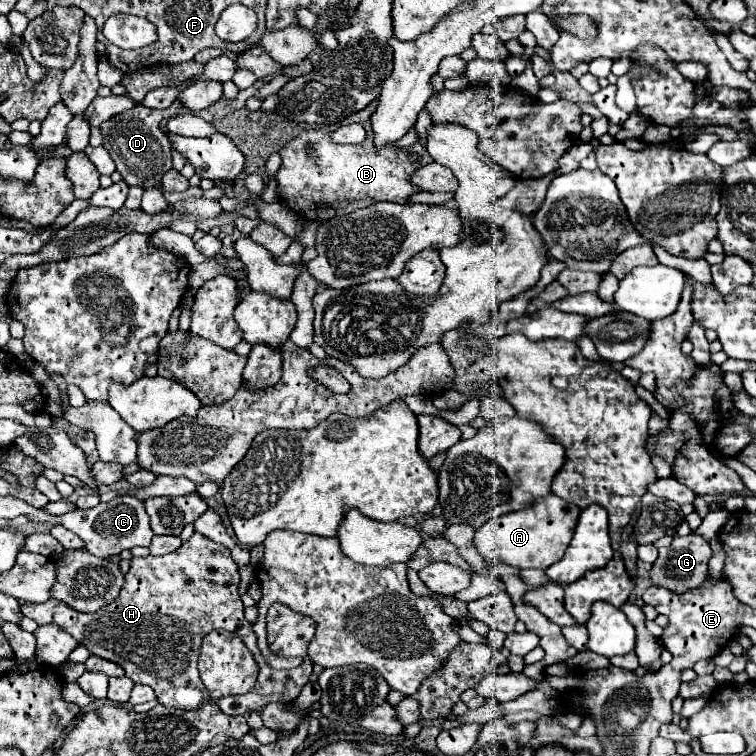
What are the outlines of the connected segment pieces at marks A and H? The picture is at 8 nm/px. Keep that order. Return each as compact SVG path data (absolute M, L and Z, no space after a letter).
M549 495L531 503L531 507L511 511L503 517L487 521L475 533L475 547L485 561L501 561L517 569L547 569L565 555L565 549L573 537L581 509L557 495Z
M195 531L193 537L183 541L173 553L163 557L133 557L119 597L95 615L71 611L71 607L55 599L41 605L21 605L21 613L39 625L59 625L93 655L119 663L131 681L149 685L159 703L185 711L199 709L211 701L209 691L199 679L195 661L191 661L191 657L195 659L199 655L199 639L213 629L237 633L259 663L259 679L255 689L247 695L223 697L217 699L217 705L227 715L243 715L245 711L259 711L259 707L267 703L291 703L309 681L313 663L305 657L299 667L289 671L277 671L267 665L257 647L255 633L243 617L239 583L239 567L231 559L229 549Z

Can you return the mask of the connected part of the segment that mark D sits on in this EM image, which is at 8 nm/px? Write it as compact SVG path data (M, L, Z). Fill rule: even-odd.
M137 103L129 111L113 115L111 119L101 123L99 129L103 135L103 147L111 153L117 171L123 175L127 185L155 187L157 183L161 183L161 177L171 169L171 145L159 129L159 121L163 121L161 111L147 109Z

